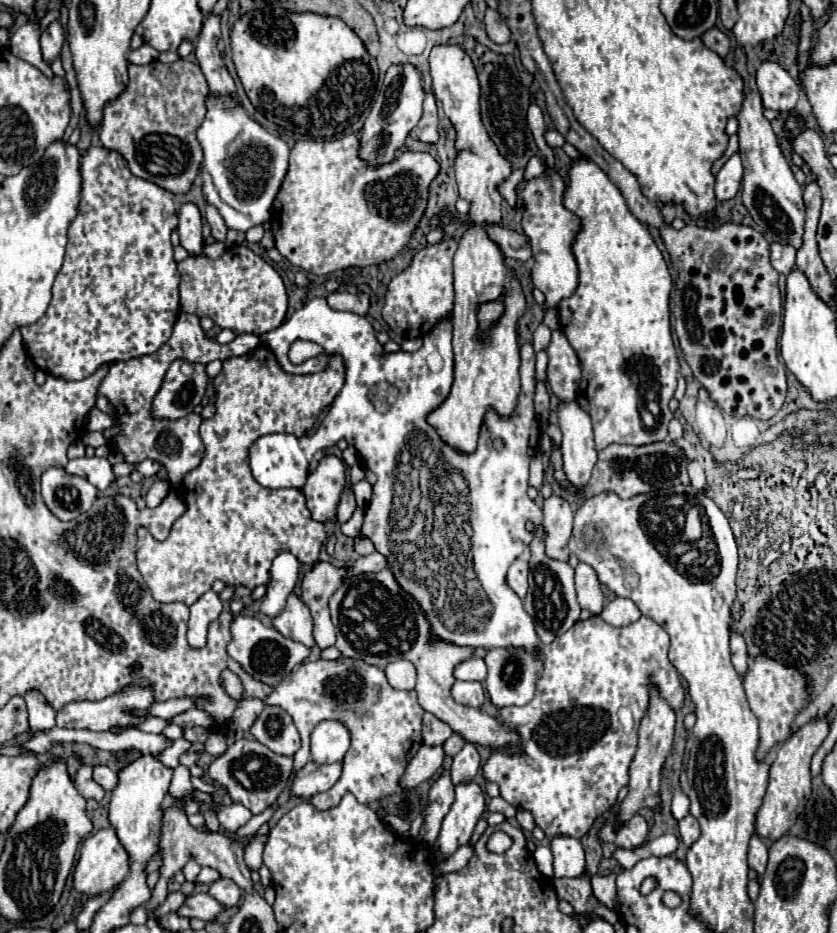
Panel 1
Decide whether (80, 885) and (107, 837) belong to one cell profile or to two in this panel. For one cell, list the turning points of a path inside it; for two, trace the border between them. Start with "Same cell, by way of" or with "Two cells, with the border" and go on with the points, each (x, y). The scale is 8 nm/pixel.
Same cell, by way of (84, 883)

